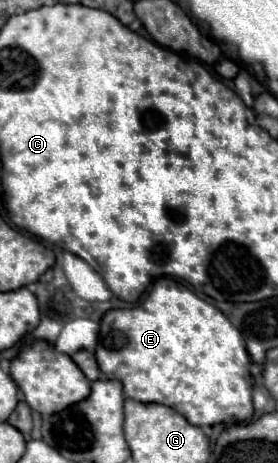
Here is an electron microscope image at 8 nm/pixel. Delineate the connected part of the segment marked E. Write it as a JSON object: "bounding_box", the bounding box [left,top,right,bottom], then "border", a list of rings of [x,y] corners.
{"bounding_box":[95,278,253,425],"border":[[[170,278],[156,279],[149,297],[141,305],[131,309],[111,309],[103,315],[95,357],[103,375],[115,377],[123,383],[127,397],[141,403],[167,405],[191,425],[243,423],[253,417],[251,359],[239,329],[235,329],[219,309]]]}

